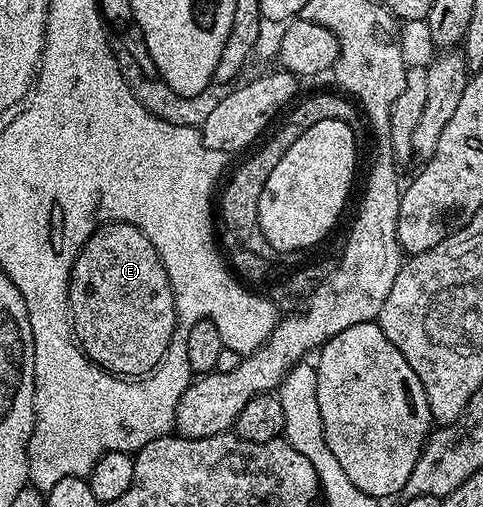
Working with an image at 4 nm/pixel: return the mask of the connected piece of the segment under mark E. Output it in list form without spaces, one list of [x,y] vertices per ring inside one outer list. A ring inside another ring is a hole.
[[[113,221],[101,225],[90,235],[69,273],[69,312],[74,340],[81,352],[101,369],[114,376],[135,379],[157,368],[176,329],[177,308],[162,257],[143,232],[126,221]]]

